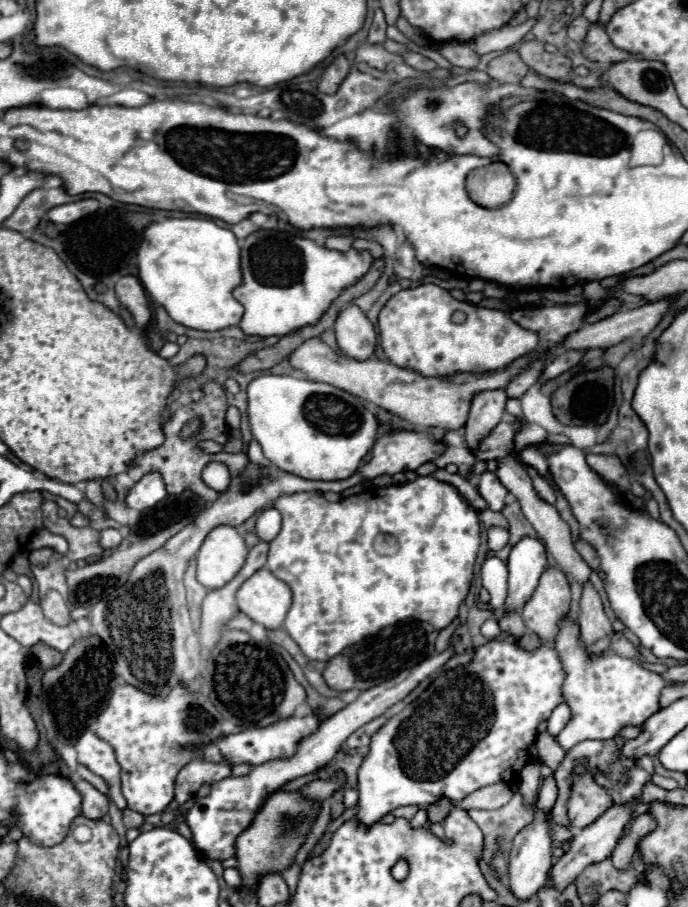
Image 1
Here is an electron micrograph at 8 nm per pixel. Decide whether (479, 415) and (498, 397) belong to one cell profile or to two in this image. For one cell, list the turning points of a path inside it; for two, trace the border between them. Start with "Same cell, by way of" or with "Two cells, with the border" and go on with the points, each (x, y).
Same cell, by way of (500, 405)

